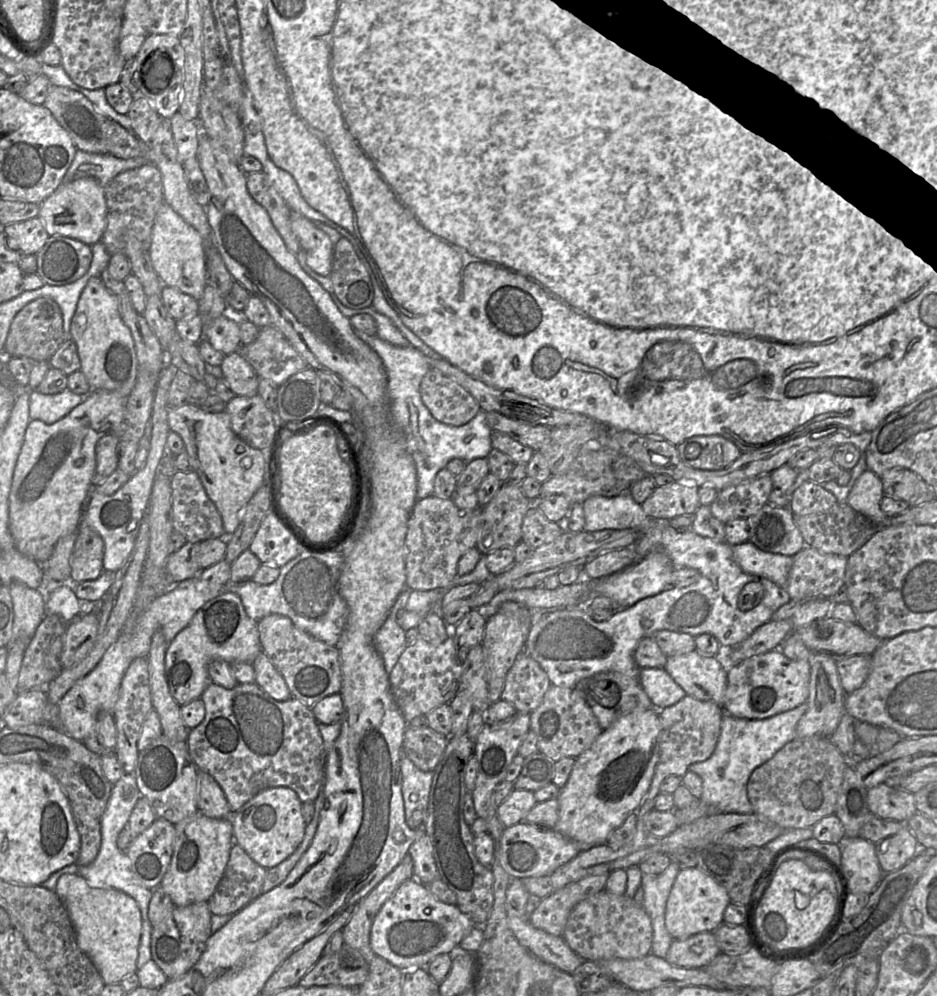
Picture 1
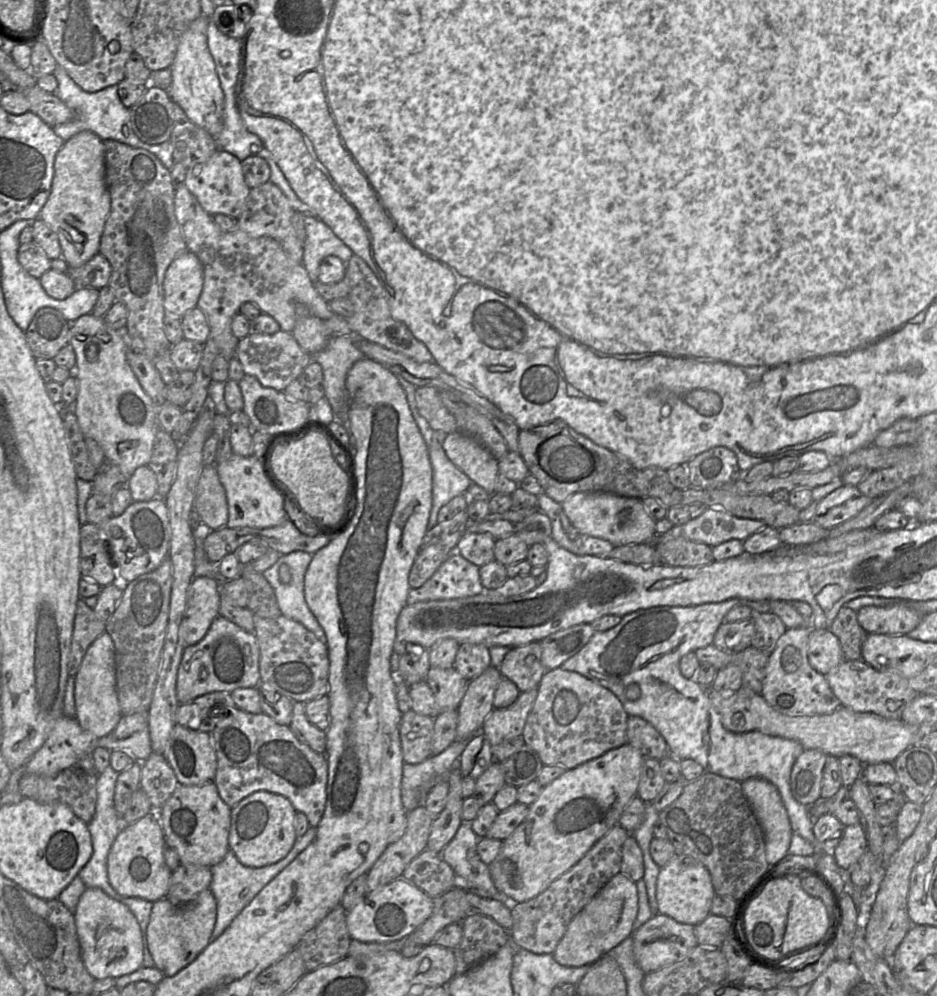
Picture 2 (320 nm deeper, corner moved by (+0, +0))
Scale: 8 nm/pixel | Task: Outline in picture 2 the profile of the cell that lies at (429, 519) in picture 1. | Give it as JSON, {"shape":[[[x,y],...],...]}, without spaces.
{"shape":[[[432,544],[422,547],[409,573],[411,588],[421,587],[451,554],[442,545]]]}

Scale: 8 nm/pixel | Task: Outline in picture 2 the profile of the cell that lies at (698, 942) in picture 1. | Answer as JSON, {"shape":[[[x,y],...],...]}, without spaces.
{"shape":[[[661,913],[653,915],[631,937],[635,961],[645,974],[682,960],[698,945],[695,925],[679,923]]]}

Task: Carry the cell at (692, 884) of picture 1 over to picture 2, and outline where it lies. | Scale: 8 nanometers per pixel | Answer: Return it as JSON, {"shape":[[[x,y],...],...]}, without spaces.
{"shape":[[[675,855],[660,868],[656,885],[658,912],[679,923],[697,925],[711,914],[711,906],[716,893],[708,869],[700,862],[687,856]]]}

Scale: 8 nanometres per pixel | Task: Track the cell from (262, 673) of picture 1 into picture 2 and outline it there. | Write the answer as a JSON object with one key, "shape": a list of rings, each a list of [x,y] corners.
{"shape":[[[294,702],[290,728],[295,736],[314,751],[326,755],[326,731],[312,724],[305,713],[306,702]]]}

